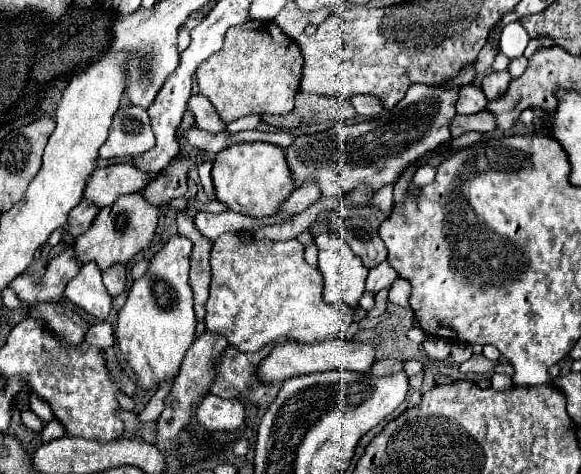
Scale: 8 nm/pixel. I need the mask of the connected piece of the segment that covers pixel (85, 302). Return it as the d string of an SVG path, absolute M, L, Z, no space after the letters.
M96 262L82 264L78 276L68 282L64 294L72 304L76 304L98 320L104 320L112 306L112 296L102 282L102 272Z

